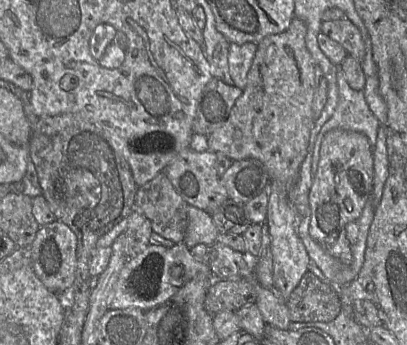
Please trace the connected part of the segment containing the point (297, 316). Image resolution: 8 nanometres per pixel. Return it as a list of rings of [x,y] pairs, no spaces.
[[[308,270],[286,300],[292,322],[330,322],[341,312],[337,288]]]

